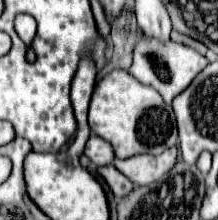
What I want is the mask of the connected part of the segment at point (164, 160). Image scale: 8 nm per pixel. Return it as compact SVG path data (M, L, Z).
M168 148L160 156L150 156L150 154L140 154L132 156L126 160L116 158L114 166L128 176L136 186L146 186L156 182L160 176L168 174L178 160L178 148Z

